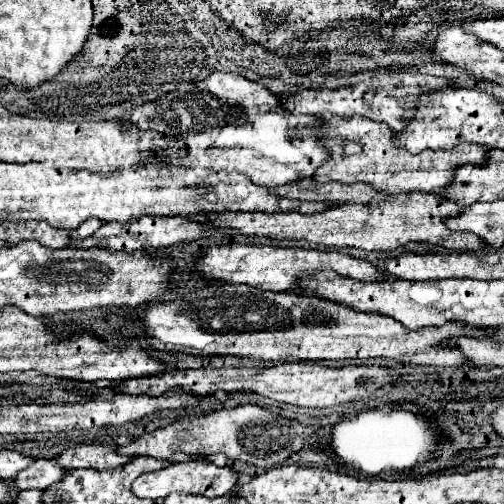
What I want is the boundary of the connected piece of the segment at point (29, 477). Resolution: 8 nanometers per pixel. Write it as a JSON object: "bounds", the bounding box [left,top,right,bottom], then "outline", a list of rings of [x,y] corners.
{"bounds":[13,459,69,489],"outline":[[[37,459],[25,471],[21,471],[21,475],[17,475],[17,483],[13,483],[13,489],[49,489],[67,473],[69,469],[63,469],[55,459]]]}

